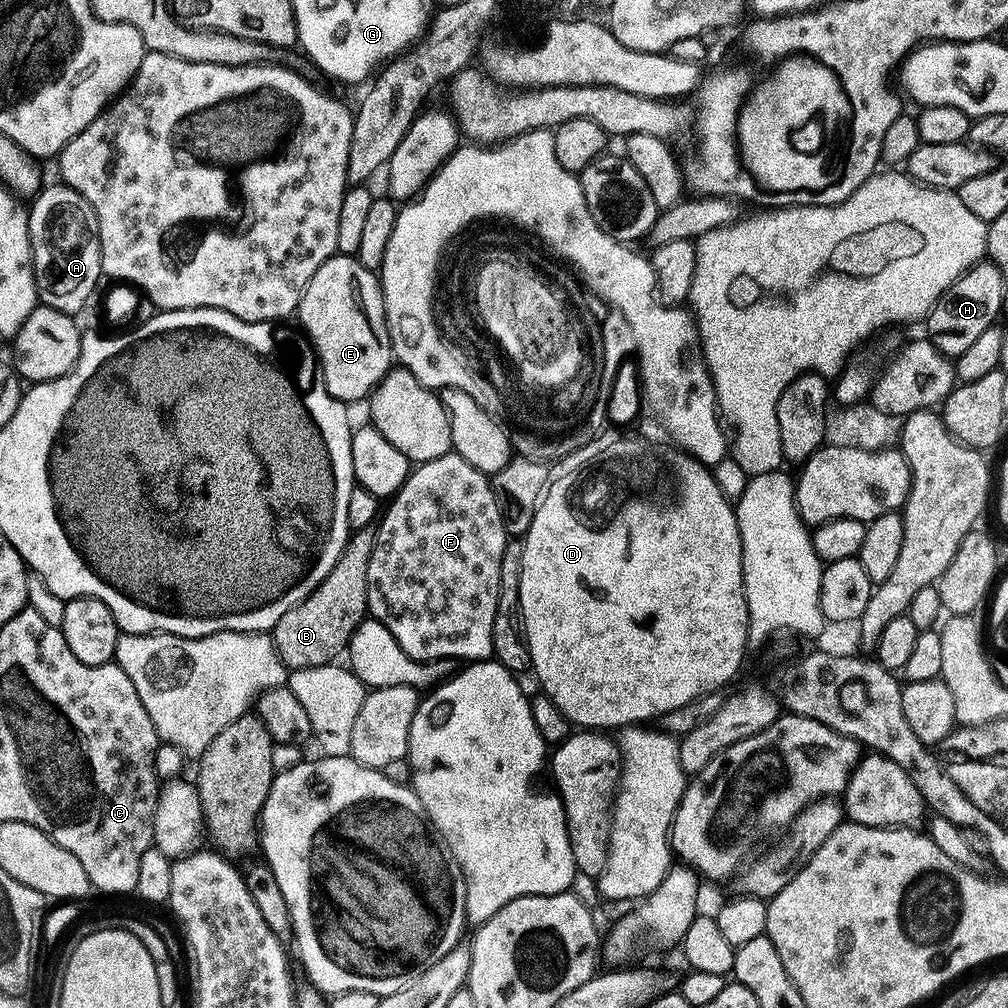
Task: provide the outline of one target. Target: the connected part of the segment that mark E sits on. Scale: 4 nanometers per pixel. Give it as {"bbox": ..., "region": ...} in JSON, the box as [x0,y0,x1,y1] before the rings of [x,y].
{"bbox":[298,254,394,406],"region":[[[337,254],[320,267],[310,282],[300,303],[298,320],[308,331],[311,347],[318,357],[318,368],[322,373],[328,393],[345,406],[353,406],[359,400],[367,401],[377,386],[394,368],[392,335],[388,333],[388,315],[384,301],[384,285],[377,273],[360,264],[355,255]]]}

